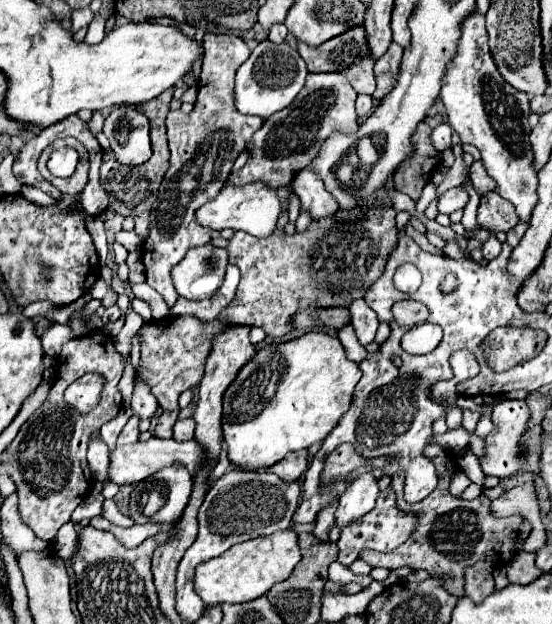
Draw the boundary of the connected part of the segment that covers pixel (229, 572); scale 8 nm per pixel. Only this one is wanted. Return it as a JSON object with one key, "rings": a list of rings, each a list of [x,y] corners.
{"rings":[[[294,529],[276,531],[268,537],[238,543],[216,559],[200,563],[194,575],[194,589],[206,605],[246,603],[262,597],[274,583],[284,581],[300,561],[298,535]]]}

